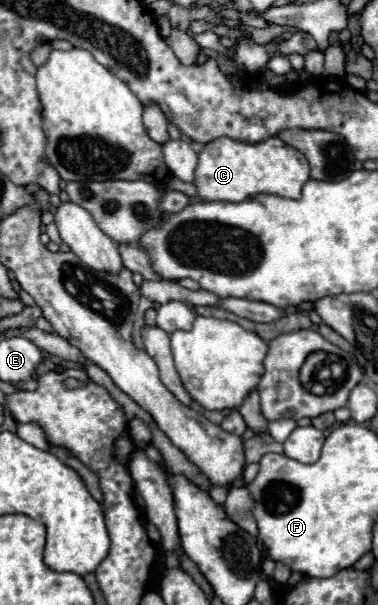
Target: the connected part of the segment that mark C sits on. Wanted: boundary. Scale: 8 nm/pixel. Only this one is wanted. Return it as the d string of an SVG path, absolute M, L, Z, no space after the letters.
M218 137L216 141L210 141L208 145L204 145L204 151L198 155L198 167L196 167L196 189L198 195L204 201L244 201L248 197L254 197L256 193L274 193L286 199L300 199L302 197L302 187L304 183L310 179L310 165L306 161L306 157L292 149L290 145L286 145L282 139L278 137L270 137L268 141L260 141L260 143L240 143L240 141L232 141L228 137Z

